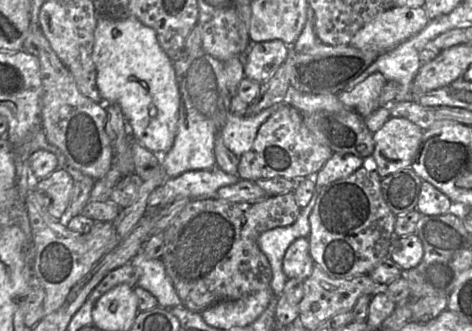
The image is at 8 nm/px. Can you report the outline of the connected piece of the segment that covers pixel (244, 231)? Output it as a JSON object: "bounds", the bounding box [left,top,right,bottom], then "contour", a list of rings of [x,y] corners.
{"bounds":[161,192,301,313],"contour":[[[294,192],[268,196],[258,202],[229,202],[214,198],[191,200],[172,220],[164,236],[164,252],[161,260],[183,305],[197,313],[223,301],[235,301],[256,291],[271,288],[272,269],[257,239],[271,229],[295,223],[301,208]]]}

